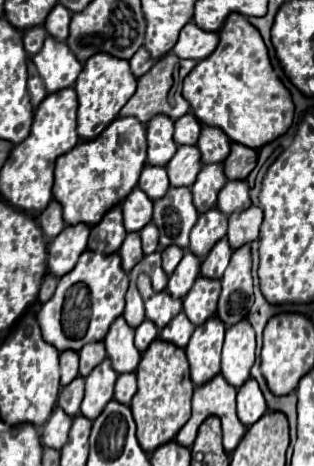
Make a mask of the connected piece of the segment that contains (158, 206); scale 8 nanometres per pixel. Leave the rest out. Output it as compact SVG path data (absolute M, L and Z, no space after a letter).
M170 187L162 199L154 201L152 221L160 229L160 247L178 245L188 249L188 235L198 219L188 187Z

